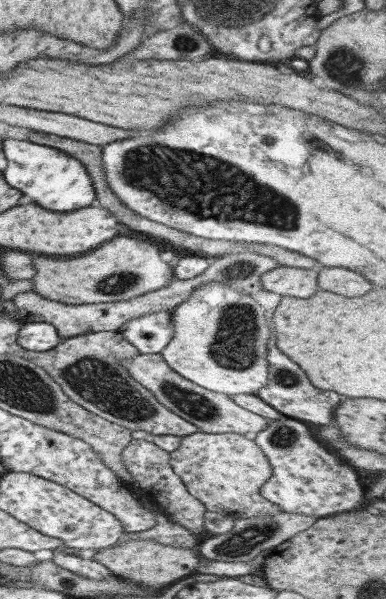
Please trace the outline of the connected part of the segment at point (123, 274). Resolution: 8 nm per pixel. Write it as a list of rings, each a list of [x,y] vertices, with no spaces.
[[[117,236],[105,242],[101,248],[87,256],[69,260],[35,258],[37,274],[33,276],[33,290],[52,301],[68,305],[119,302],[147,295],[150,291],[162,289],[174,277],[173,268],[159,257],[157,246],[147,242]]]

